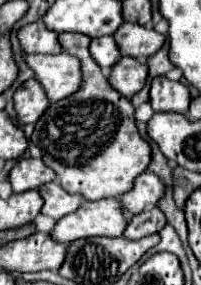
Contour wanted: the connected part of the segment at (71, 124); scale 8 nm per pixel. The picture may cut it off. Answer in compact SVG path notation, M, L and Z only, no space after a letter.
M59 34L61 46L77 56L81 60L81 70L85 74L85 86L73 98L65 98L57 104L51 104L49 110L37 120L35 132L31 136L31 142L43 148L43 160L51 170L55 170L61 186L67 192L81 194L85 200L101 200L101 198L121 198L125 192L133 188L133 182L139 174L143 174L151 162L151 144L141 138L137 126L135 126L135 108L133 104L121 96L111 84L109 78L103 74L103 70L97 66L97 62L89 54L89 42L91 38L85 34Z

